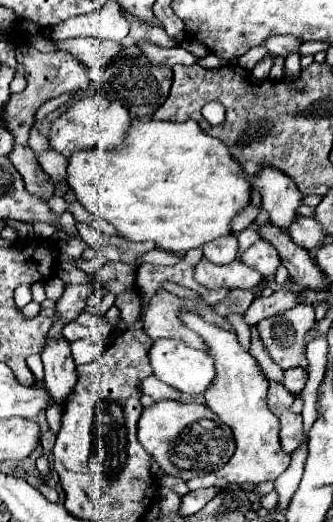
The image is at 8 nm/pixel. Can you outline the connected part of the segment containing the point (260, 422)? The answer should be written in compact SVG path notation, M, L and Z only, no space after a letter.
M181 312L181 320L187 328L195 330L209 346L209 354L215 358L217 364L217 380L213 382L213 388L205 394L205 404L233 430L235 436L235 454L233 458L219 470L207 476L197 476L187 482L189 490L207 488L207 486L225 486L225 484L259 484L267 480L277 480L289 466L291 454L283 452L279 444L279 418L271 414L267 408L267 388L269 382L263 376L261 368L257 366L255 358L245 352L239 342L237 334L221 330L217 326L211 326L209 322L201 320L197 314Z

